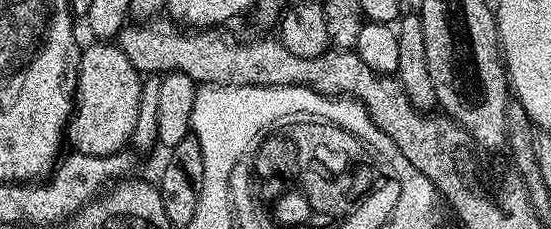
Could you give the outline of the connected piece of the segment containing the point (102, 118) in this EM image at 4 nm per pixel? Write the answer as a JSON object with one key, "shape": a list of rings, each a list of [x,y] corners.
{"shape":[[[93,44],[81,54],[81,63],[76,63],[77,86],[75,82],[75,105],[67,123],[67,142],[78,154],[87,156],[107,156],[124,151],[133,137],[135,119],[139,117],[139,92],[143,81],[142,75],[127,60],[120,45]]]}

